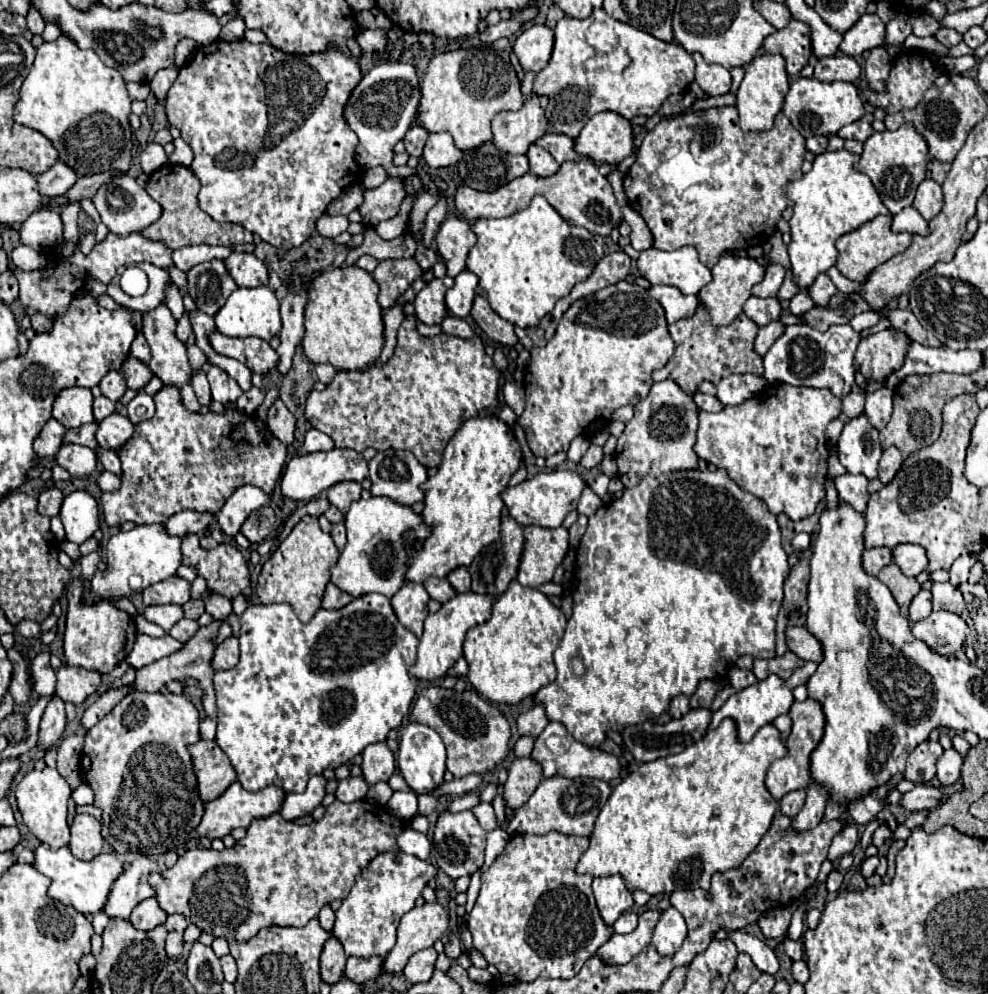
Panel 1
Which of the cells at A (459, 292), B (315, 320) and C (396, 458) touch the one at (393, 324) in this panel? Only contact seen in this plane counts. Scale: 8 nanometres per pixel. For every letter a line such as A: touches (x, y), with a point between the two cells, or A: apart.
A: apart
B: touches (383, 335)
C: apart

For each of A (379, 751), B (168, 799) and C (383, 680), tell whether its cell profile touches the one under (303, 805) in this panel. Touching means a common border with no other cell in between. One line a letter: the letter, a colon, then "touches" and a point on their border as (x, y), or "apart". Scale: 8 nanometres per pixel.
A: apart
B: apart
C: touches (306, 785)

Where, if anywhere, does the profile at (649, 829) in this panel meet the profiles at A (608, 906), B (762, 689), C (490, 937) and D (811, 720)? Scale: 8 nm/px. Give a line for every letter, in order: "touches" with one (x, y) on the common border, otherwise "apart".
A: touches (613, 874)
B: touches (737, 729)
C: touches (579, 860)
D: touches (769, 768)

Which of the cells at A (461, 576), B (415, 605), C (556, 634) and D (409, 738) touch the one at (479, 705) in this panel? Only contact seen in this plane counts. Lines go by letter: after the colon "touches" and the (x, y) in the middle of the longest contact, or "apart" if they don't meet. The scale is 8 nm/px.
A: apart
B: apart
C: touches (483, 697)
D: touches (439, 737)

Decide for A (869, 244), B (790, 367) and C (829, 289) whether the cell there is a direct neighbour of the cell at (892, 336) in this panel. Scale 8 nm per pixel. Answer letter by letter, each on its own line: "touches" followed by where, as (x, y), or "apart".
A: apart
B: touches (854, 355)
C: apart

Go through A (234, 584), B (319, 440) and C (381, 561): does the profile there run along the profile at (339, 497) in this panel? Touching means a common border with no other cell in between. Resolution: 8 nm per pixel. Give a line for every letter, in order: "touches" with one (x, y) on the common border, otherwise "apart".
A: apart
B: apart
C: touches (351, 504)

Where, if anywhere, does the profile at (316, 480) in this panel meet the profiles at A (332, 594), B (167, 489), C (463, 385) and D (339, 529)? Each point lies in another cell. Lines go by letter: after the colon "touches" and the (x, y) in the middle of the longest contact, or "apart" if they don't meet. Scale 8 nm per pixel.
A: apart
B: touches (281, 474)
C: touches (348, 448)
D: apart

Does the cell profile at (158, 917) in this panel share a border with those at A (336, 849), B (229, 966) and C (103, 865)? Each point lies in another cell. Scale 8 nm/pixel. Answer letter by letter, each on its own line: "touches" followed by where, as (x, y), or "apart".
A: touches (161, 906)
B: apart
C: apart

